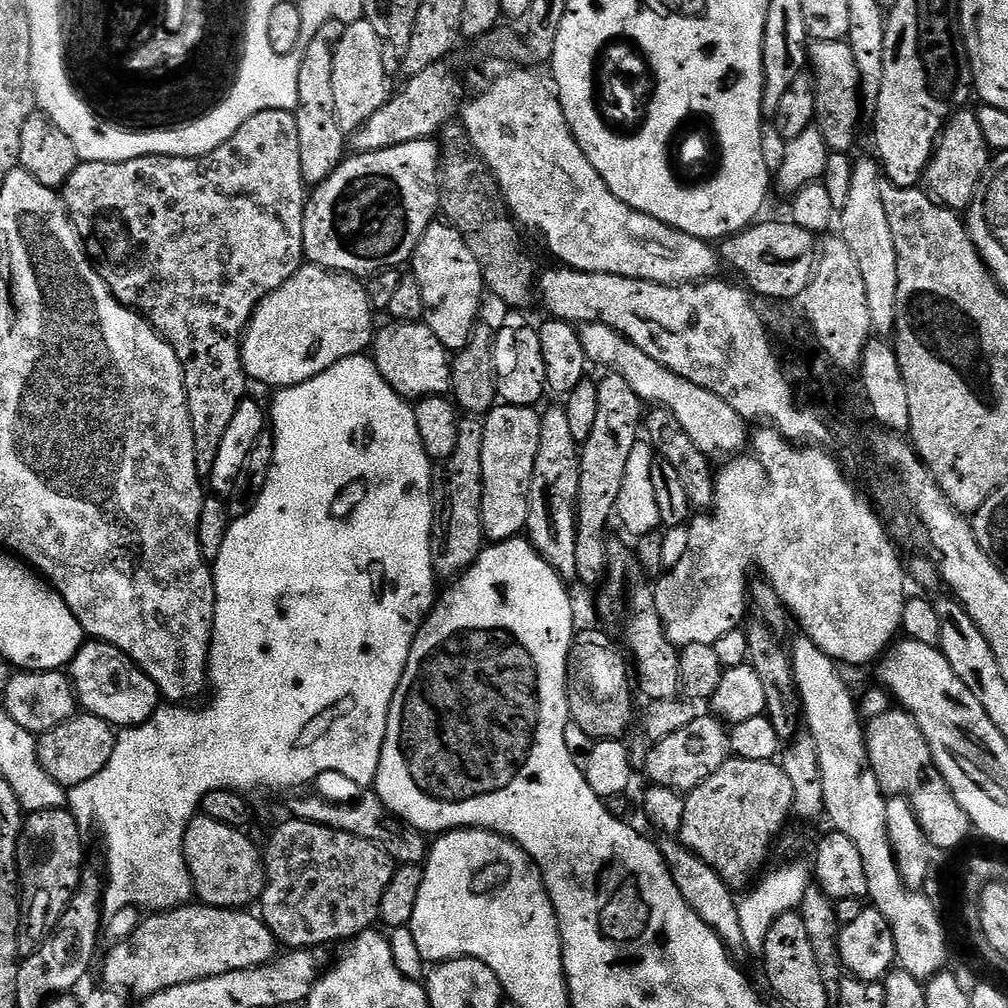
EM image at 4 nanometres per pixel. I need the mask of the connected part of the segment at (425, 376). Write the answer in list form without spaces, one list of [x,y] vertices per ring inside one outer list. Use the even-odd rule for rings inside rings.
[[[388,322],[381,332],[379,329],[375,333],[370,356],[376,362],[378,374],[382,374],[390,390],[403,400],[415,402],[428,396],[444,396],[451,389],[450,353],[442,346],[442,342],[438,342],[438,338],[434,338],[434,330],[430,330],[423,322]]]

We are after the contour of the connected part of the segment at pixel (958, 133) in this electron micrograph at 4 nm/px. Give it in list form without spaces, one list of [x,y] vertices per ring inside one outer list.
[[[968,110],[957,111],[948,117],[922,177],[922,191],[941,208],[967,209],[972,203],[972,195],[976,193],[982,174],[988,168],[990,149],[982,138],[982,128],[978,126],[976,113],[972,110],[964,111]]]

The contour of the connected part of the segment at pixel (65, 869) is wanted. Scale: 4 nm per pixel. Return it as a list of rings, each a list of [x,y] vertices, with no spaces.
[[[63,808],[31,813],[20,828],[16,843],[16,870],[20,886],[20,955],[29,956],[56,929],[86,867],[80,828],[75,816]]]

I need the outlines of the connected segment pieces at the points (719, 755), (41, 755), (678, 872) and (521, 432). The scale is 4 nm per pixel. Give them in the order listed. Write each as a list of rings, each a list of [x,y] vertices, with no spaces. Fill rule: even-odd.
[[[697,714],[682,730],[667,738],[655,741],[647,749],[642,761],[648,784],[658,788],[670,788],[677,794],[687,794],[702,786],[729,759],[729,729],[710,714]],[[652,748],[652,749],[651,749]]]
[[[77,714],[62,726],[45,732],[36,742],[37,762],[40,769],[65,789],[90,782],[110,762],[110,754],[116,745],[117,733],[112,725],[102,718],[87,714]]]
[[[675,839],[665,840],[668,841],[659,845],[660,855],[663,856],[664,863],[668,865],[672,873],[672,881],[678,888],[678,894],[688,903],[690,910],[698,916],[701,923],[723,944],[724,948],[743,949],[742,926],[738,923],[738,910],[736,909],[738,900],[737,897],[732,897],[735,896],[733,891],[711,866],[699,860],[688,848]]]
[[[497,403],[492,411],[483,417],[482,434],[482,502],[480,522],[484,539],[488,542],[514,540],[527,526],[529,492],[535,474],[535,460],[540,448],[541,413],[535,407],[523,408],[513,404]]]

